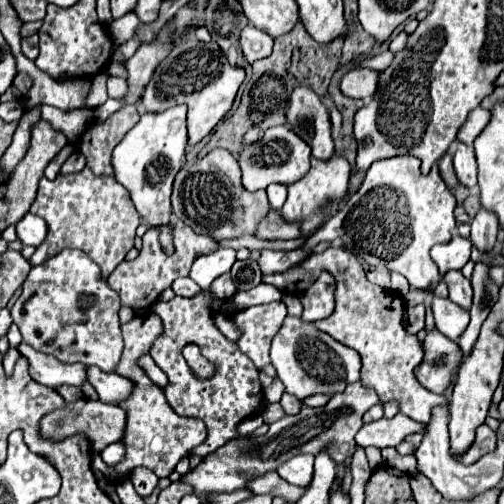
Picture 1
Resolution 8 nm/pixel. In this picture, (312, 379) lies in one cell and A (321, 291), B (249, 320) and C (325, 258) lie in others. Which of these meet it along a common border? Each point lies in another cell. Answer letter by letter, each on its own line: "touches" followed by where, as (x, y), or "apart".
A: touches (306, 321)
B: touches (274, 338)
C: touches (343, 344)

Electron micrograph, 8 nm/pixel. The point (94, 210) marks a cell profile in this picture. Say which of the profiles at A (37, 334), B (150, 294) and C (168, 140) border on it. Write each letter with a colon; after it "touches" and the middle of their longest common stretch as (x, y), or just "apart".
A: touches (79, 250)
B: touches (115, 268)
C: touches (128, 197)

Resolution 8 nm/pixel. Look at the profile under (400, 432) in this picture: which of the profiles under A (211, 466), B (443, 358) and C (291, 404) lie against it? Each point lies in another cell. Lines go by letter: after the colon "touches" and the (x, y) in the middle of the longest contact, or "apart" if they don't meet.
A: touches (356, 434)
B: apart
C: apart

